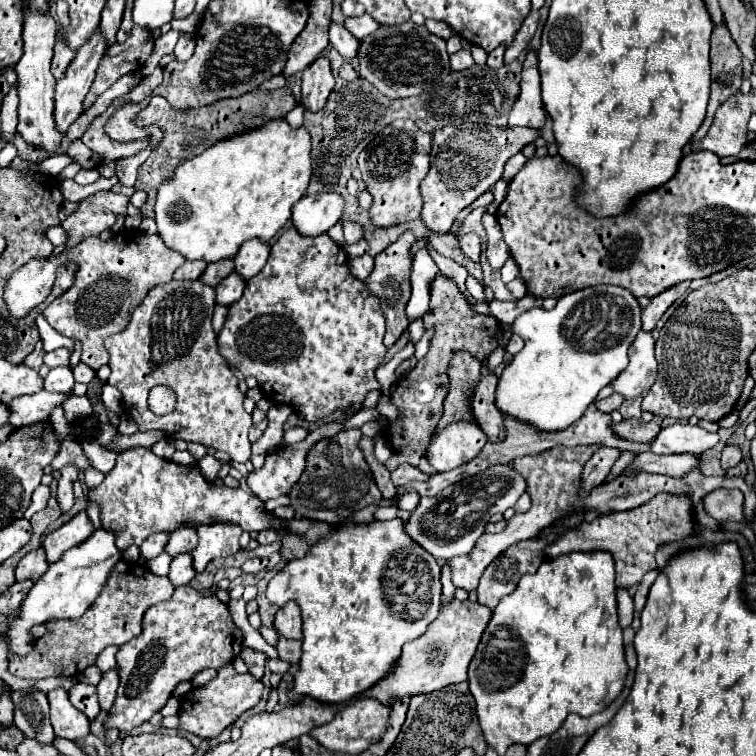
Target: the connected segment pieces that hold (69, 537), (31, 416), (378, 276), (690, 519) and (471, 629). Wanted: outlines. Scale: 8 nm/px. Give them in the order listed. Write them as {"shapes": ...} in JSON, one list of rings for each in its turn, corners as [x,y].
{"shapes":[[[[81,510],[77,516],[73,516],[69,522],[65,522],[61,528],[57,528],[45,536],[43,548],[47,552],[47,560],[49,562],[59,560],[65,550],[87,540],[93,534],[93,530],[95,530],[95,526],[89,520],[87,512]]],[[[37,392],[37,394],[29,394],[29,396],[21,396],[15,398],[13,402],[9,402],[7,406],[11,408],[11,424],[15,428],[21,426],[29,426],[29,424],[41,424],[45,420],[49,420],[51,412],[57,406],[63,406],[63,402],[73,396],[73,392],[65,392],[65,394],[53,394],[53,392]]],[[[411,230],[403,232],[397,242],[393,242],[391,246],[387,246],[381,254],[375,256],[375,268],[371,272],[371,276],[365,280],[365,286],[377,294],[377,298],[381,300],[381,308],[383,314],[387,318],[387,334],[385,334],[385,346],[391,348],[393,342],[403,334],[403,330],[409,326],[409,320],[405,316],[405,306],[411,298],[411,266],[413,266],[413,254],[411,254],[411,246],[415,242],[415,234]]],[[[661,494],[641,508],[633,508],[627,512],[615,512],[597,516],[593,522],[583,522],[575,528],[569,528],[565,534],[557,536],[553,544],[547,544],[545,556],[557,558],[569,552],[591,552],[591,550],[607,550],[615,558],[617,570],[617,586],[633,586],[639,584],[641,578],[655,568],[655,550],[663,542],[673,542],[689,536],[693,532],[695,516],[689,496],[669,496]]],[[[453,600],[449,604],[443,604],[437,620],[429,624],[427,632],[421,634],[417,640],[405,644],[401,652],[401,660],[397,662],[397,668],[393,668],[393,676],[385,676],[385,680],[381,680],[377,688],[369,688],[365,696],[357,696],[351,702],[359,698],[375,698],[379,702],[385,702],[389,700],[389,696],[397,696],[397,700],[401,700],[401,696],[429,694],[449,684],[465,682],[467,666],[475,654],[475,648],[481,640],[481,634],[489,618],[491,618],[491,610],[479,602]]]]}

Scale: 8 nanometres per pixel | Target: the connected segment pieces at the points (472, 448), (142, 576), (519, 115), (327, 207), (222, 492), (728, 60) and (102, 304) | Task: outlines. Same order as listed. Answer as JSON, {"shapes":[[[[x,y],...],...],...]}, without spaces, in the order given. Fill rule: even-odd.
{"shapes":[[[[449,424],[439,434],[433,434],[427,448],[427,458],[437,472],[447,472],[477,458],[485,442],[485,432],[481,432],[477,424]]],[[[119,562],[109,576],[97,602],[75,620],[49,622],[47,632],[35,642],[29,656],[13,656],[9,660],[9,672],[19,678],[43,680],[49,676],[73,676],[95,664],[97,654],[109,644],[125,644],[141,632],[141,620],[149,606],[165,602],[173,596],[175,588],[167,576],[157,576],[149,568],[129,562]]],[[[535,50],[527,52],[519,86],[521,86],[519,96],[517,96],[511,112],[509,112],[509,126],[543,128],[543,124],[547,122],[547,112],[543,108],[543,100],[539,94],[541,80],[539,80],[537,52]],[[513,122],[525,122],[525,124],[513,124]]],[[[339,192],[311,194],[293,206],[291,220],[303,236],[319,236],[343,218],[343,208],[345,198]]],[[[129,448],[129,450],[123,450],[119,456],[117,456],[117,464],[115,468],[105,474],[105,480],[97,486],[97,488],[91,488],[87,490],[87,498],[89,502],[95,502],[99,504],[101,508],[101,526],[105,530],[113,530],[117,532],[117,548],[125,550],[127,546],[131,544],[141,544],[147,536],[155,534],[155,532],[163,532],[163,530],[177,530],[179,526],[199,526],[203,522],[215,522],[215,520],[221,520],[221,522],[233,522],[233,524],[239,524],[243,530],[251,532],[251,530],[263,530],[263,528],[277,528],[279,532],[279,540],[281,540],[281,556],[285,560],[291,560],[291,558],[301,558],[309,546],[301,540],[301,536],[297,534],[289,534],[283,524],[279,520],[269,520],[265,514],[263,514],[263,502],[257,500],[255,496],[247,494],[245,490],[241,488],[227,488],[227,486],[213,486],[211,482],[207,482],[199,468],[197,466],[179,466],[171,460],[163,460],[155,454],[151,454],[149,448]]],[[[725,22],[715,28],[711,36],[711,100],[707,106],[707,116],[693,136],[693,140],[701,140],[715,116],[715,110],[729,100],[729,96],[737,94],[743,80],[743,56],[741,50],[737,50],[735,40],[729,36],[729,28],[725,28]]],[[[119,232],[117,236],[113,236],[107,242],[103,242],[99,238],[87,238],[83,244],[67,250],[65,254],[69,256],[69,262],[77,264],[75,282],[67,292],[63,292],[59,298],[55,298],[43,310],[43,314],[45,314],[47,322],[59,334],[81,340],[83,342],[81,362],[85,362],[93,370],[99,370],[109,360],[109,352],[105,352],[105,346],[103,346],[105,336],[111,336],[111,334],[119,332],[121,326],[127,326],[129,324],[129,314],[133,312],[133,308],[145,298],[145,294],[153,286],[169,282],[173,278],[173,272],[185,262],[185,258],[177,256],[177,252],[173,252],[171,248],[165,248],[165,242],[161,240],[161,236],[157,236],[157,234],[147,236],[143,232]]]]}

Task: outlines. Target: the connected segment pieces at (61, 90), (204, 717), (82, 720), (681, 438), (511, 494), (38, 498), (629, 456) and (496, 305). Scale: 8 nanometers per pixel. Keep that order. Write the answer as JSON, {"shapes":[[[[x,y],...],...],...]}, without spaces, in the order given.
{"shapes":[[[[101,26],[97,32],[77,50],[77,56],[71,60],[65,76],[57,80],[55,90],[55,122],[57,128],[65,134],[71,122],[83,112],[83,98],[89,92],[89,86],[95,78],[99,60],[107,50],[105,36],[101,36]]],[[[233,662],[219,668],[217,676],[201,688],[193,688],[181,698],[179,706],[179,730],[197,734],[201,738],[217,738],[229,724],[233,724],[245,710],[253,708],[263,696],[263,682],[251,674],[239,674]]],[[[63,688],[51,690],[47,696],[51,704],[51,724],[57,736],[77,740],[89,732],[89,718],[81,714],[77,708],[73,708]]],[[[677,422],[673,426],[661,428],[661,432],[651,442],[651,452],[655,454],[703,454],[719,442],[719,434],[707,432],[699,426],[689,426],[687,422]]],[[[499,464],[477,476],[465,478],[445,488],[437,496],[421,498],[419,506],[407,520],[405,530],[437,560],[449,560],[467,554],[469,548],[475,546],[477,538],[483,534],[489,518],[515,506],[515,502],[523,492],[525,492],[525,480],[511,466]]],[[[39,486],[39,488],[33,492],[31,506],[27,508],[27,512],[25,512],[25,518],[31,518],[35,512],[43,510],[43,508],[47,506],[47,500],[49,500],[49,496],[51,496],[51,490],[49,490],[49,486]]],[[[623,452],[618,458],[617,462],[615,462],[615,464],[612,466],[611,471],[605,481],[609,482],[609,480],[613,480],[613,478],[619,476],[627,465],[630,464],[636,457],[637,454],[632,452]]],[[[525,296],[525,298],[521,298],[521,300],[511,300],[511,302],[493,300],[493,302],[489,304],[489,310],[491,310],[491,314],[493,314],[499,322],[511,324],[519,314],[531,310],[533,306],[535,306],[535,308],[537,308],[537,306],[543,306],[543,300],[541,300],[541,298],[529,298],[529,296]]]]}

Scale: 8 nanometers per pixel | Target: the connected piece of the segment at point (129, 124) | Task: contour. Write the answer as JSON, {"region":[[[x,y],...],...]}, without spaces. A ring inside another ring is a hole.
{"region":[[[125,102],[123,106],[119,106],[115,110],[115,114],[107,120],[105,132],[117,142],[127,142],[127,140],[135,140],[135,138],[147,136],[149,132],[143,132],[143,128],[133,126],[133,112],[137,112],[137,104]]]}

